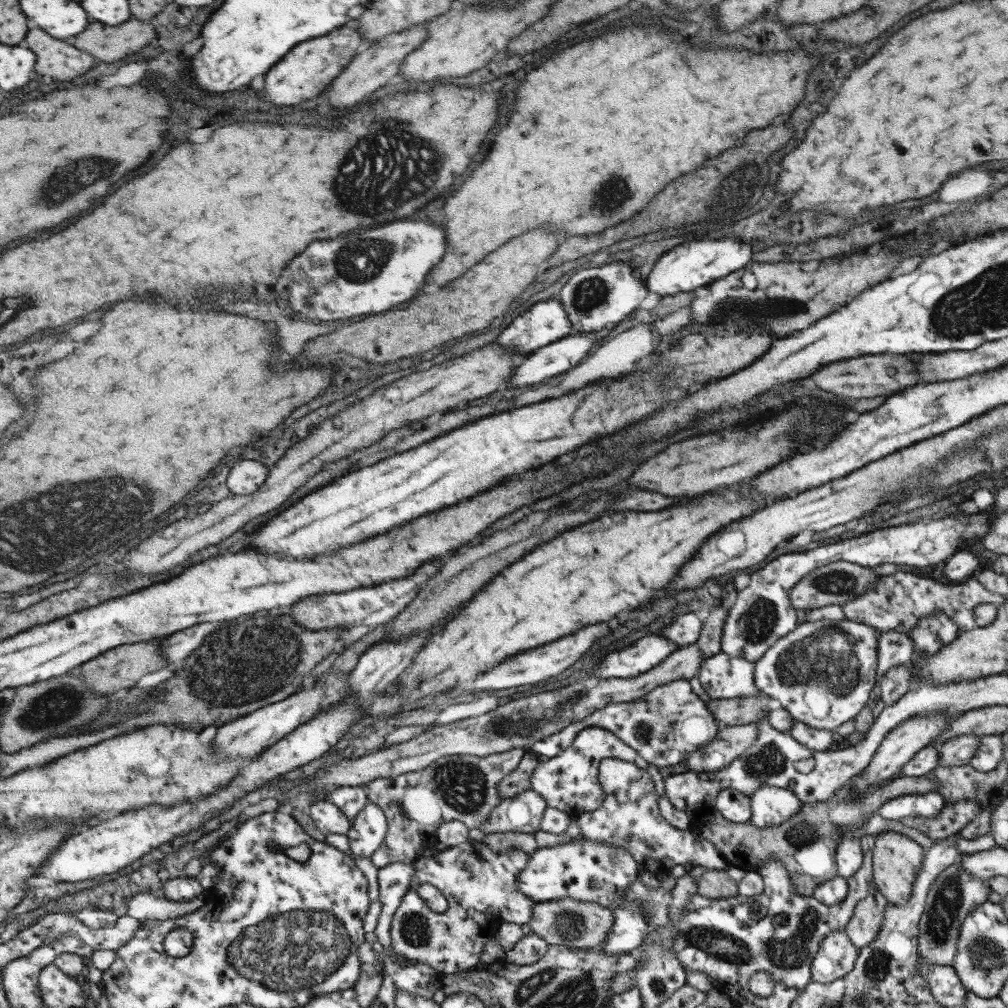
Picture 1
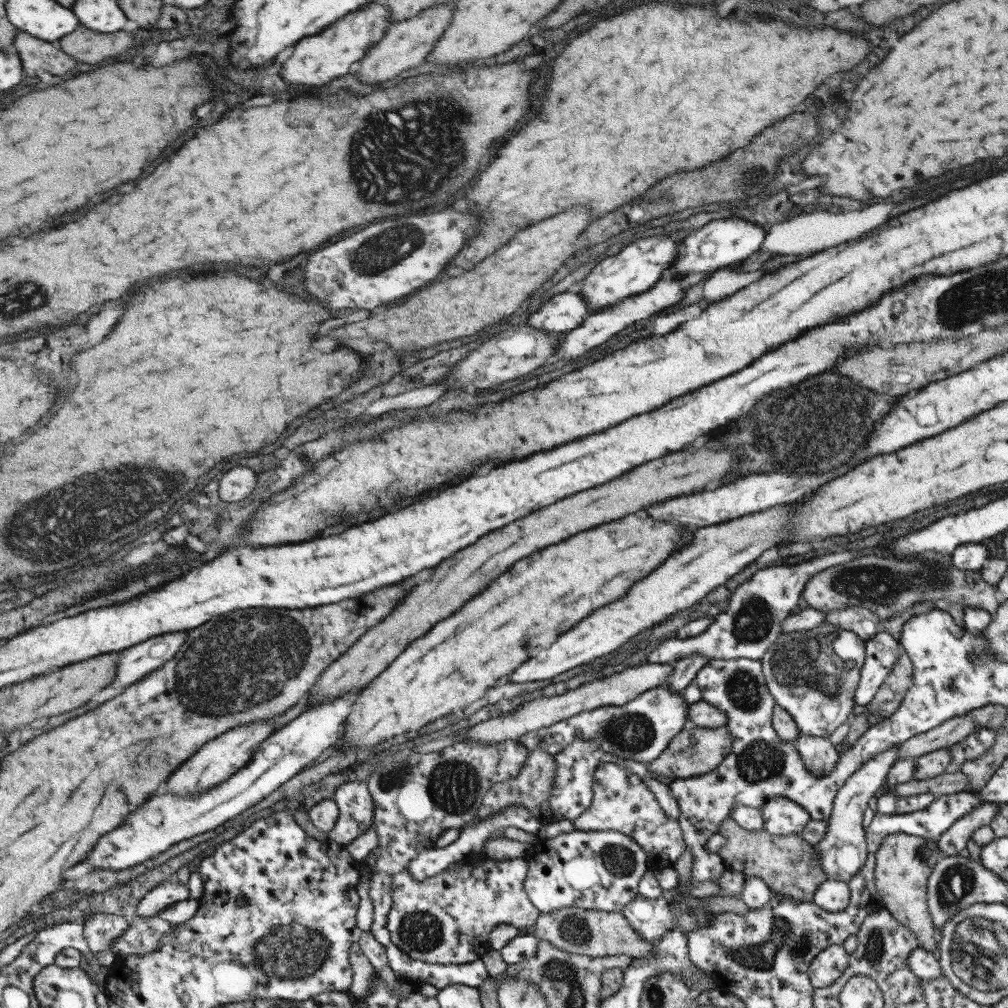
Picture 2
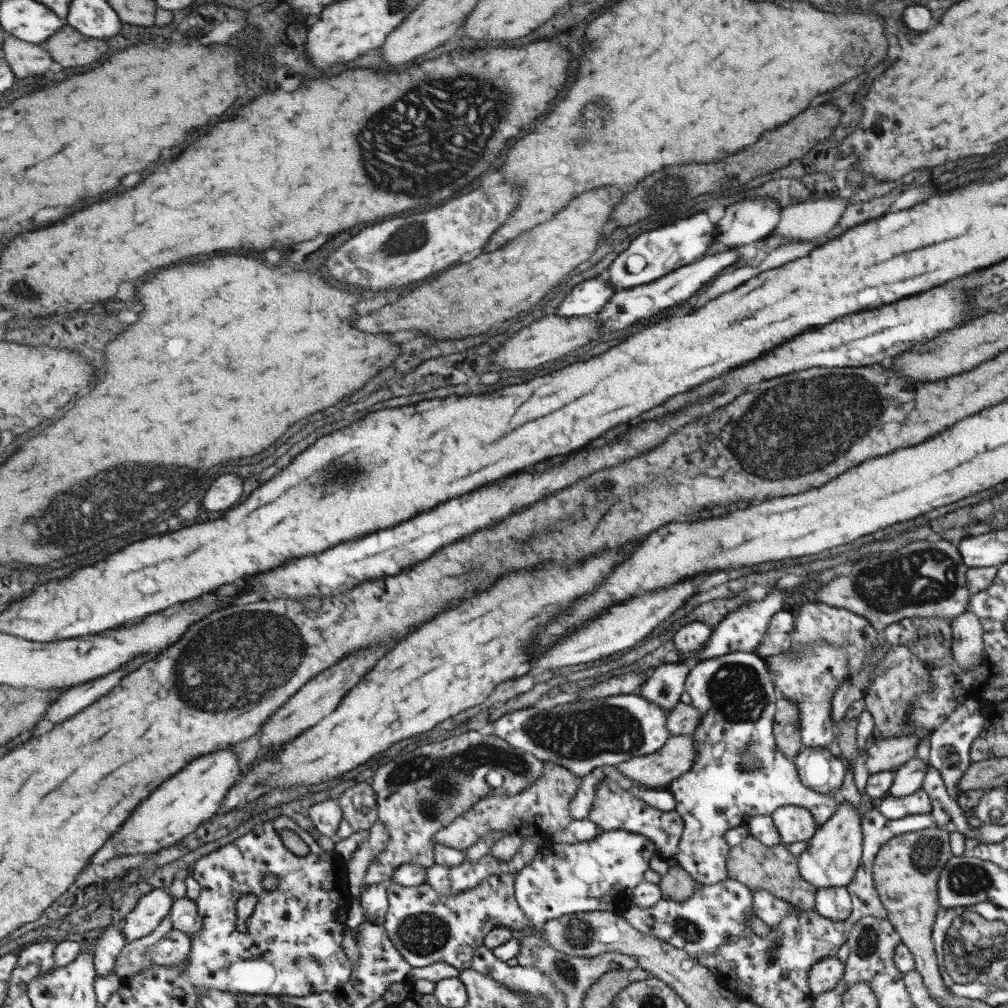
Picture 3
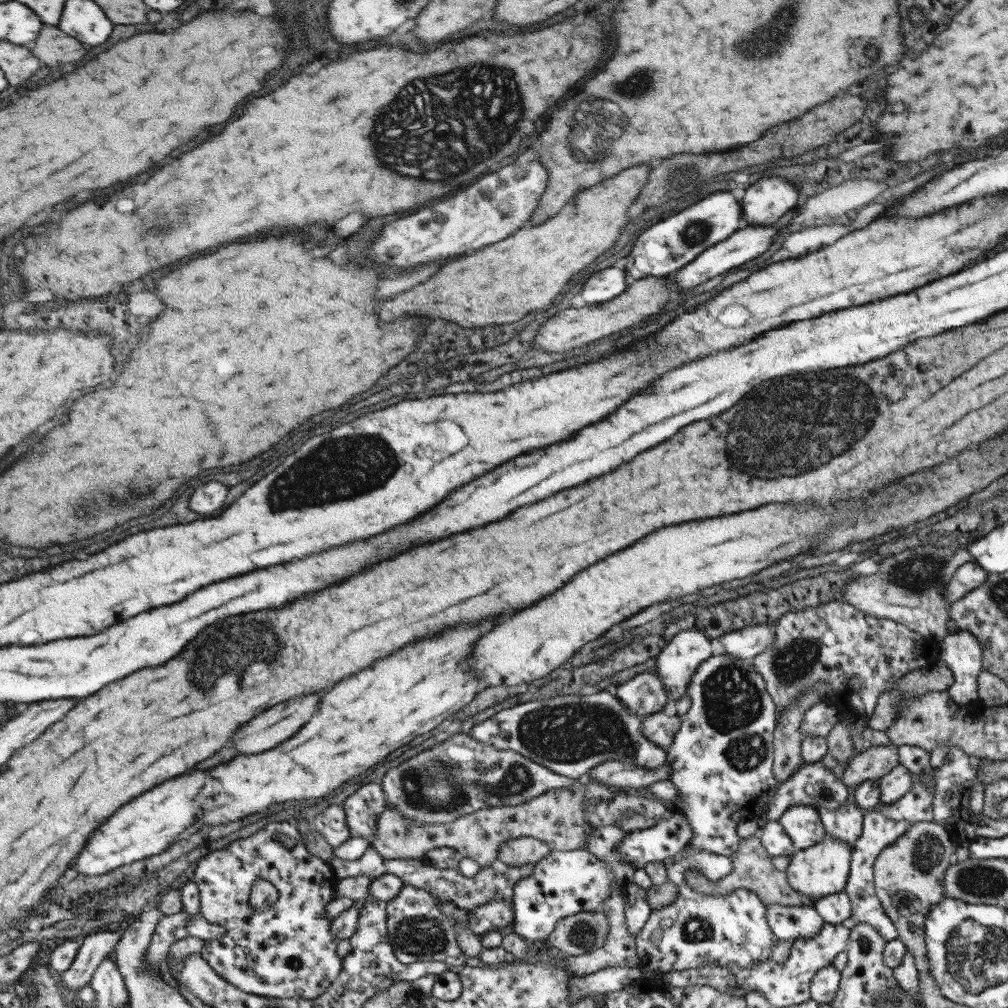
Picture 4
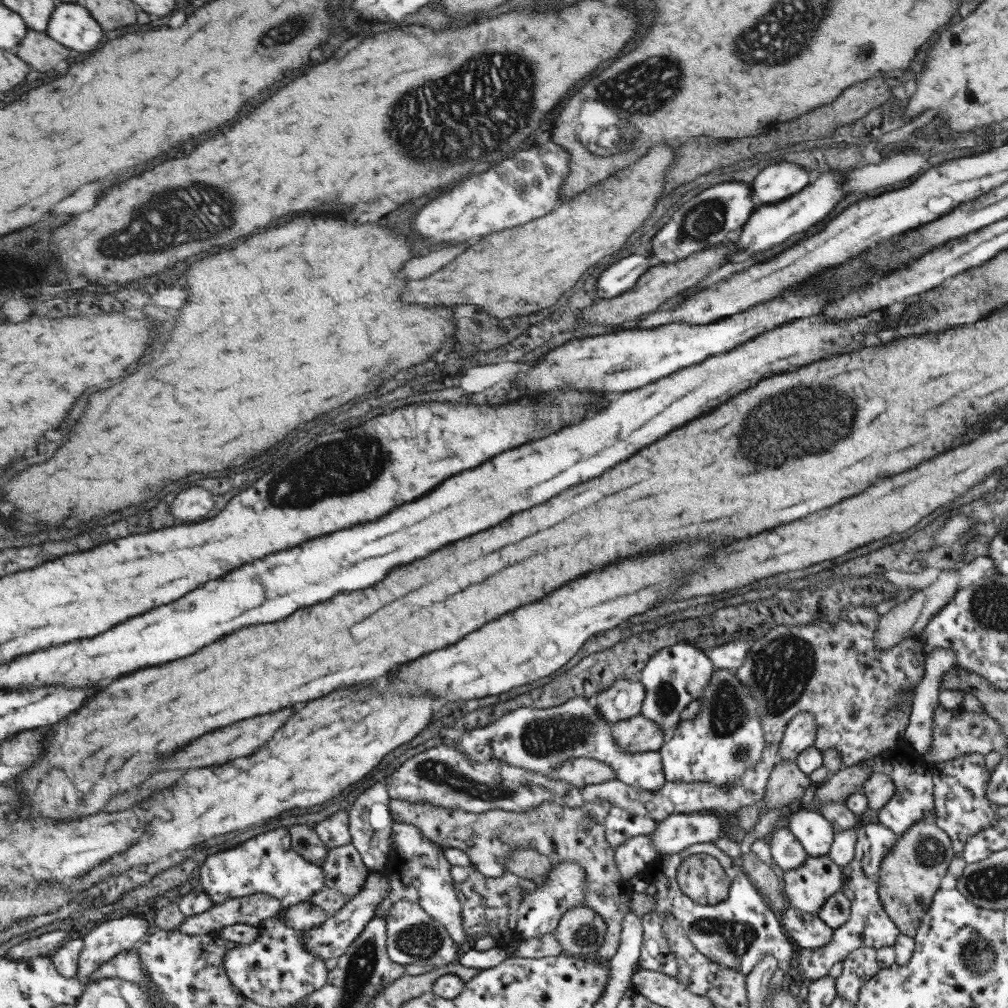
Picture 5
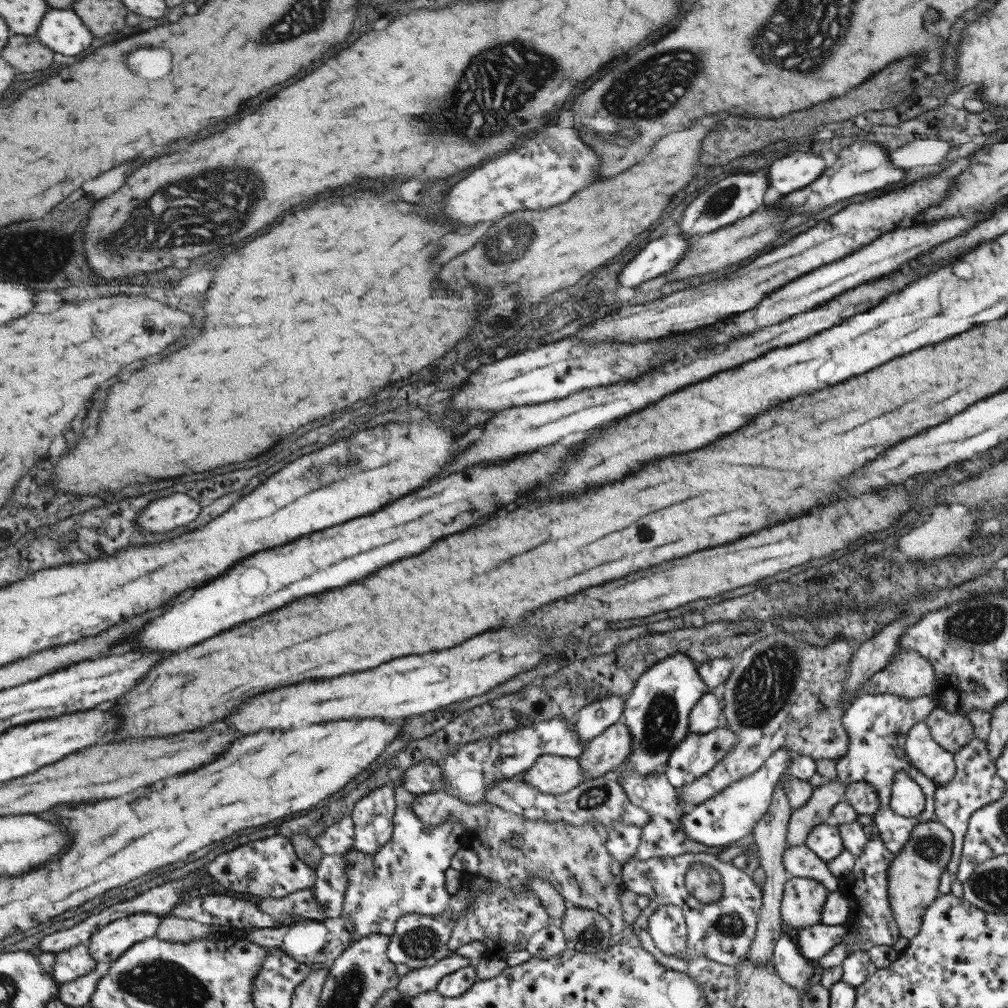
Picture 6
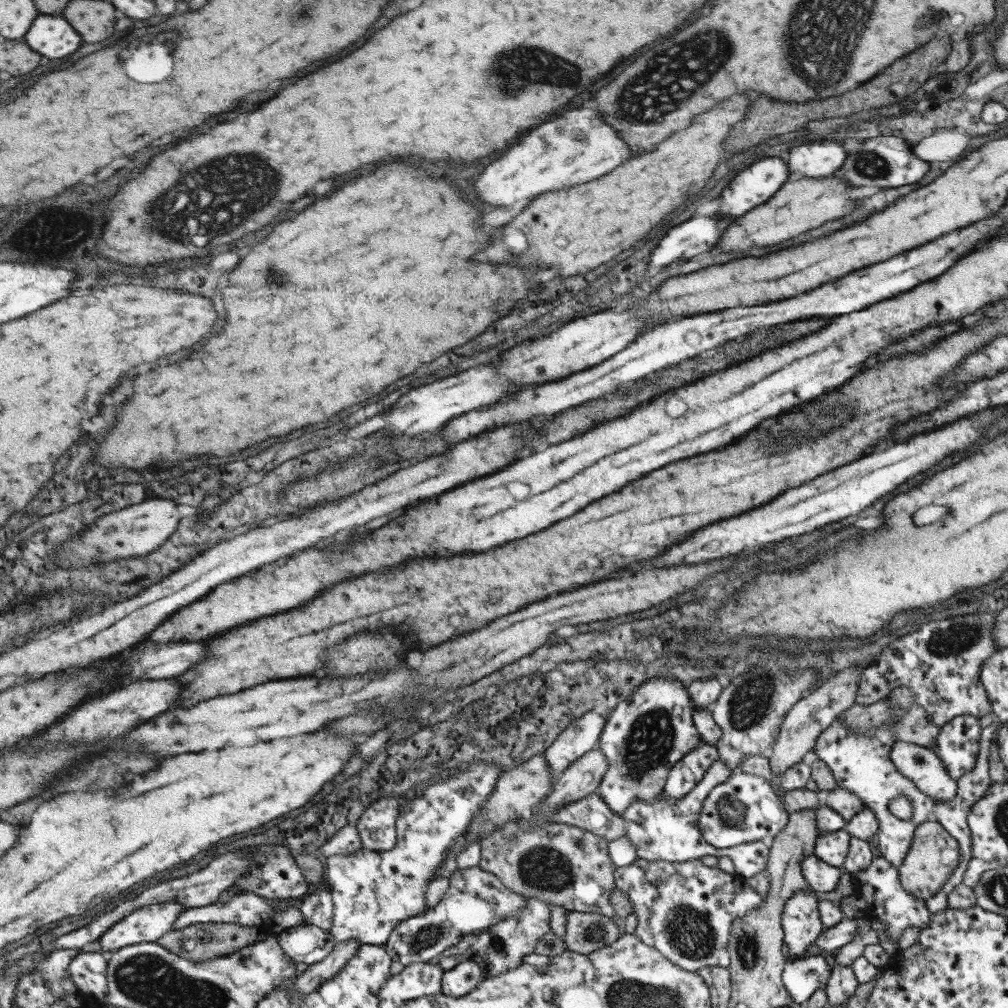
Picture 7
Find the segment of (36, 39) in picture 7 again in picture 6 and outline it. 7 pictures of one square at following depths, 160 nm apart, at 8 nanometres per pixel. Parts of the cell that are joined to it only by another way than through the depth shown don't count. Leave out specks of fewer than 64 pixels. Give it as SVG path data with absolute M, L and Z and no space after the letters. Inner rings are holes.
M51 10L36 35L45 46L65 56L81 54L95 40L91 30L73 10Z

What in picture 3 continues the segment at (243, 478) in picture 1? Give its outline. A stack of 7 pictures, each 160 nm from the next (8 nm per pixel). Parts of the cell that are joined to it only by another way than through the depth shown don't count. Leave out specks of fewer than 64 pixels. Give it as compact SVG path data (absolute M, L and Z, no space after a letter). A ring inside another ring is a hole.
M227 474L227 476L221 476L207 492L205 496L205 508L207 510L227 510L231 508L233 504L237 504L237 500L243 496L243 480L233 476L233 474Z

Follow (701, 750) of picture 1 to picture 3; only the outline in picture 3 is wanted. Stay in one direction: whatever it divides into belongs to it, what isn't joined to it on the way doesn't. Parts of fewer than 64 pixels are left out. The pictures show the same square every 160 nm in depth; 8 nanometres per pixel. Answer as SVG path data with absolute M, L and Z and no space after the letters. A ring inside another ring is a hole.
M689 735L668 737L659 750L616 764L614 765L615 770L621 772L625 778L630 778L633 782L639 782L641 785L666 789L672 780L675 780L680 774L687 772L693 764L696 746L692 738L693 736Z

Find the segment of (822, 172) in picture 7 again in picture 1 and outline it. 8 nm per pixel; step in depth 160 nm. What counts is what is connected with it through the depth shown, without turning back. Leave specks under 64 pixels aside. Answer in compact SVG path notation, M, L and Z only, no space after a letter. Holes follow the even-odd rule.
M737 238L691 240L663 253L645 277L644 285L647 292L655 292L659 296L690 290L697 291L700 286L709 286L713 281L743 268L749 262L751 254L749 243L737 240Z

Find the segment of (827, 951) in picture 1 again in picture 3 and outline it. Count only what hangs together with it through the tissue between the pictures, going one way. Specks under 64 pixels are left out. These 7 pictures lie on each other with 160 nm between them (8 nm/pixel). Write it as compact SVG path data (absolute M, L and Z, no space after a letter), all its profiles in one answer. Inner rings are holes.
M836 955L818 960L808 970L806 981L813 996L831 990L841 979L843 962Z

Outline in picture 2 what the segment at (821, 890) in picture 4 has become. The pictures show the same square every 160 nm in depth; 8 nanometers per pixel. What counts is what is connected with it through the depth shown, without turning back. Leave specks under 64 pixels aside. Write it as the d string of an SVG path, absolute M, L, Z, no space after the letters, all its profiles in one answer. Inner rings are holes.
M898 744L880 752L862 764L837 791L832 800L832 809L828 816L828 827L823 838L814 845L818 856L818 866L825 873L827 880L848 883L855 880L855 874L862 869L866 860L866 842L861 827L863 810L867 808L867 800L881 788L888 768L898 759Z

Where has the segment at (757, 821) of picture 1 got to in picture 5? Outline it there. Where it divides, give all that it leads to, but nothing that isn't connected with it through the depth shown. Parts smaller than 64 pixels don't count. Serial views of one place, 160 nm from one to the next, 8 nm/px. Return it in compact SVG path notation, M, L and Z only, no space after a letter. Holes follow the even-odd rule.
M804 802L786 811L783 824L801 843L808 856L823 856L829 852L834 835L831 823L825 817L822 817L819 812L805 807Z

